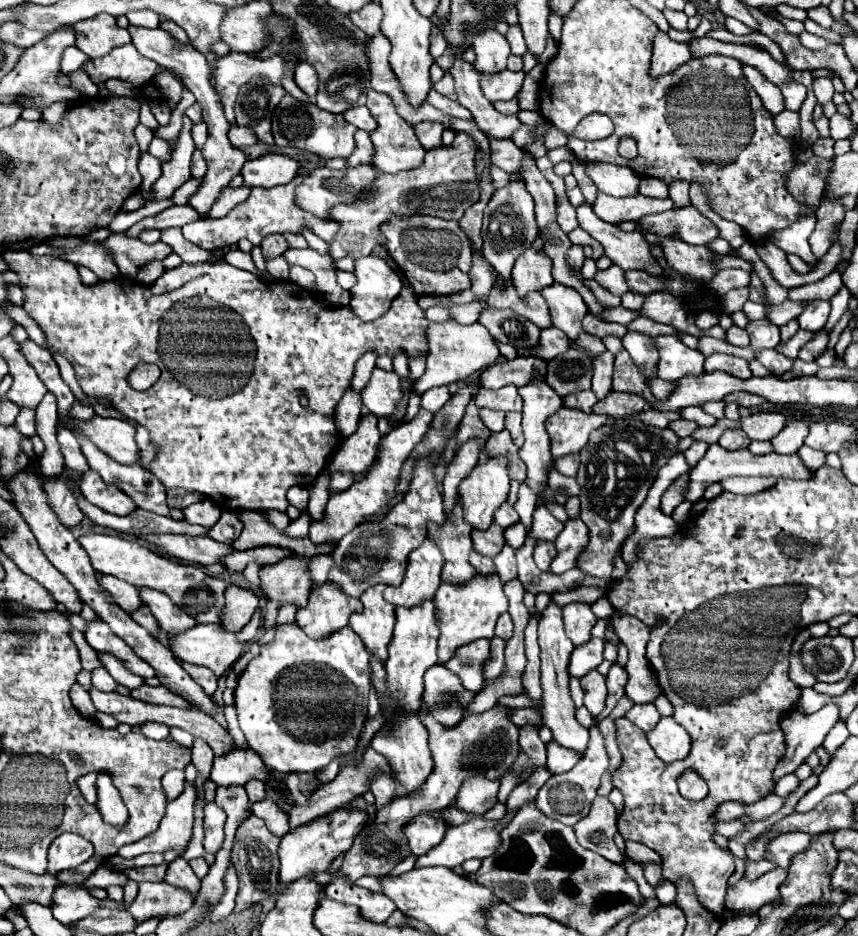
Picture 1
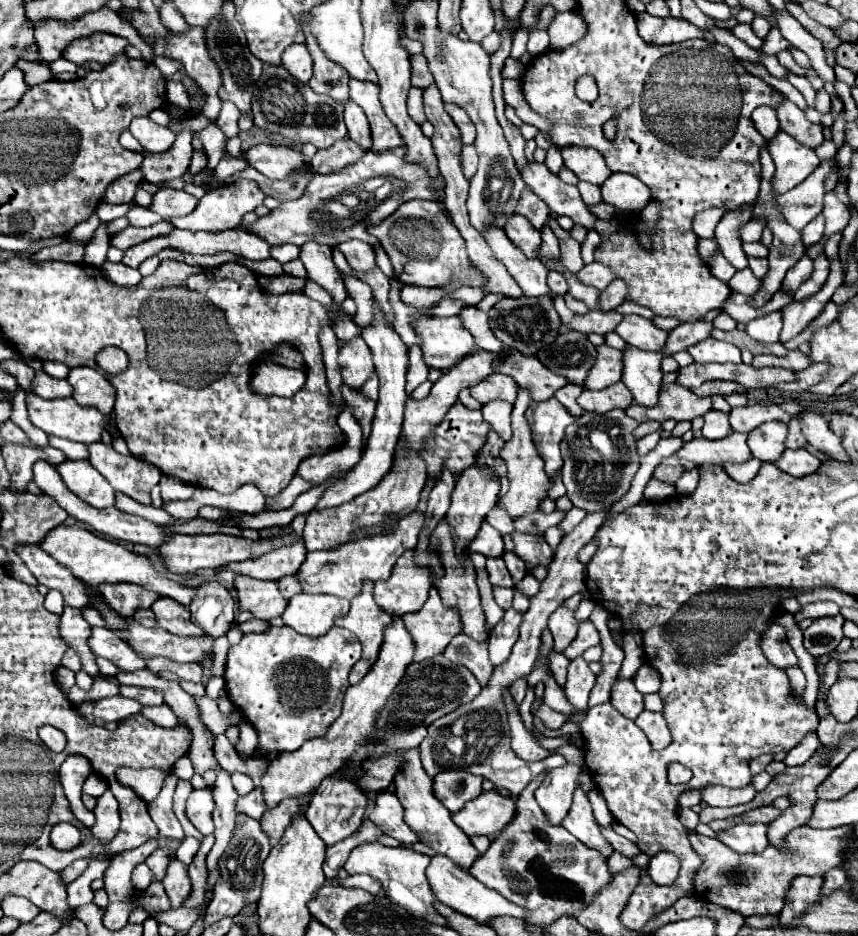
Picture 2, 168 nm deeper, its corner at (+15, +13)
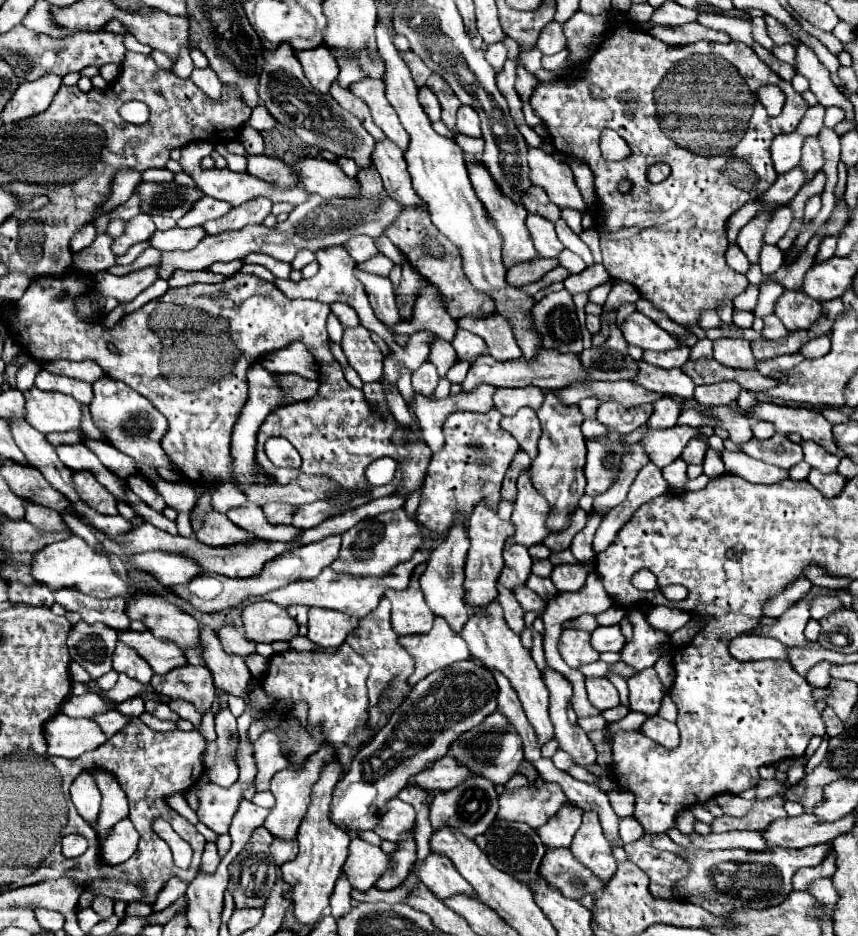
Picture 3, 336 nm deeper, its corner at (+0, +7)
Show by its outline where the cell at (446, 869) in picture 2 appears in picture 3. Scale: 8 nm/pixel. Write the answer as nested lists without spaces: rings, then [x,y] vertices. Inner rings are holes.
[[[431,853],[417,865],[417,879],[439,899],[447,899],[455,893],[467,893],[475,897],[475,891],[451,865],[451,861],[437,853]]]

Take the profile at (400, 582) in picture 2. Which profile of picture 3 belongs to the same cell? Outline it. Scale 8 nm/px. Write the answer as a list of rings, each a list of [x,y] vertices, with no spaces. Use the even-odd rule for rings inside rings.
[[[419,565],[411,577],[411,583],[403,591],[389,589],[385,597],[391,601],[391,623],[397,635],[421,635],[427,633],[433,625],[435,615],[427,609],[423,591],[419,589],[419,573],[425,565]]]

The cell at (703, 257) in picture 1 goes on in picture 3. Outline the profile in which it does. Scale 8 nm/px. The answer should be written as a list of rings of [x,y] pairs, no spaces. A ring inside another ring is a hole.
[[[787,205],[773,211],[773,215],[769,217],[769,229],[765,231],[765,243],[775,245],[785,235],[791,221],[793,221],[793,215],[791,215],[791,209]]]

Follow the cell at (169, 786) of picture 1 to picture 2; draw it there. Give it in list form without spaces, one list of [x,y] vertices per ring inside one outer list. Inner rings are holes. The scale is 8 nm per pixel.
[[[118,767],[116,769],[116,779],[134,789],[144,801],[154,801],[156,795],[160,793],[162,785],[164,785],[164,779],[166,779],[168,773],[164,773],[162,769],[130,769],[130,767]]]

